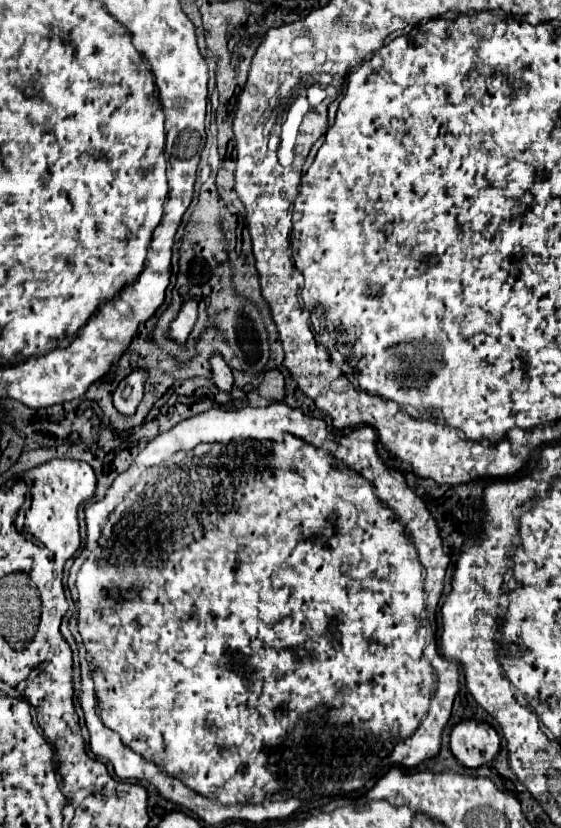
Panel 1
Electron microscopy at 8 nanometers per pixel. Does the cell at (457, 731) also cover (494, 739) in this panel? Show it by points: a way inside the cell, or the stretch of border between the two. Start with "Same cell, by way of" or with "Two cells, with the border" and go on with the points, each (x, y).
Same cell, by way of (461, 731), (468, 738)

